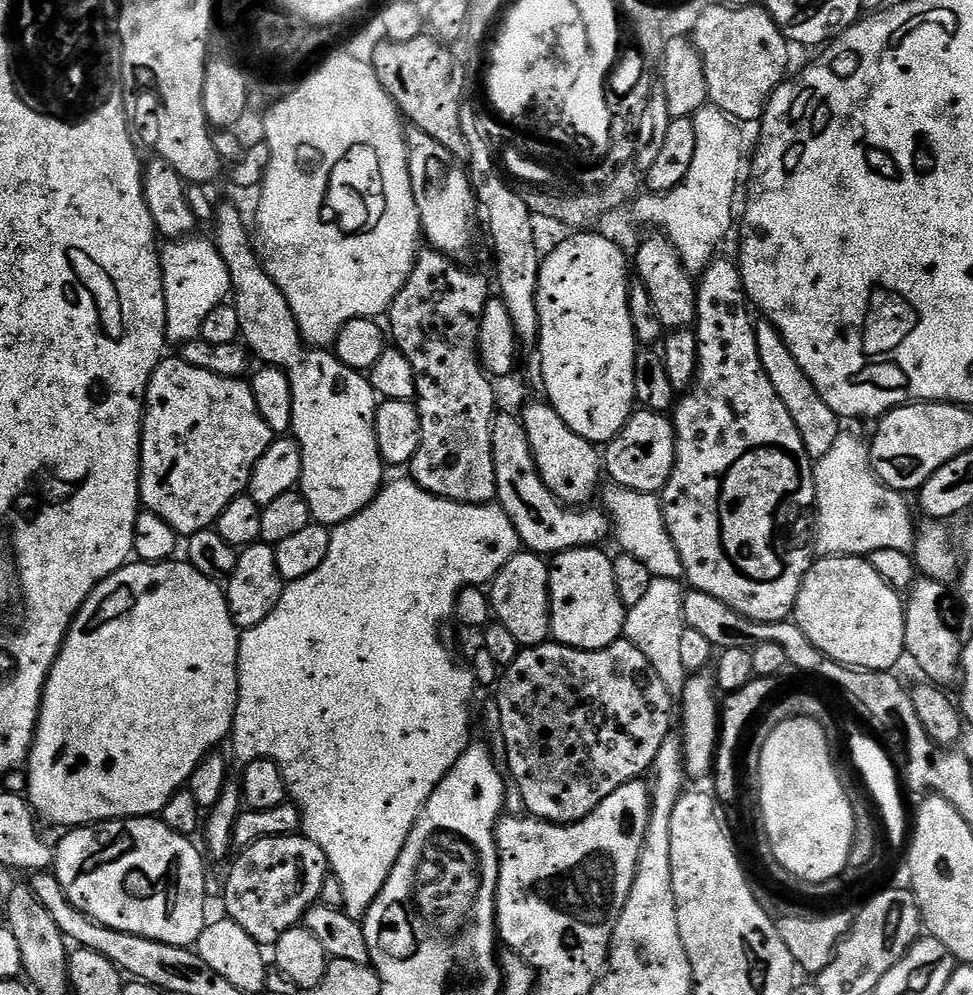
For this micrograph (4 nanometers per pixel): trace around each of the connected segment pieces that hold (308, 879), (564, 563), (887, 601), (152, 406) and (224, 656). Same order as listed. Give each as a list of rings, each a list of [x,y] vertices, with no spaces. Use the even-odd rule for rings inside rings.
[[[303,834],[263,836],[239,852],[240,857],[231,861],[232,869],[224,884],[227,919],[242,926],[256,944],[274,946],[320,900],[322,886],[330,874],[328,859],[322,854],[322,846]]]
[[[599,547],[571,548],[569,552],[557,552],[550,564],[548,573],[548,597],[552,611],[551,639],[557,644],[571,648],[581,648],[583,652],[593,652],[605,648],[621,639],[624,634],[626,609],[622,598],[618,598],[618,586],[614,586],[613,557],[600,552]]]
[[[825,556],[813,563],[802,582],[794,622],[821,654],[845,668],[886,672],[906,656],[904,605],[901,593],[887,584],[867,559]]]
[[[183,358],[168,359],[161,359],[159,366],[154,370],[152,381],[148,384],[148,399],[144,401],[144,422],[140,434],[140,499],[143,507],[158,518],[162,518],[162,522],[166,522],[174,529],[177,537],[187,538],[196,532],[209,531],[222,514],[222,510],[226,510],[226,506],[230,506],[230,502],[234,502],[236,496],[245,495],[254,466],[258,458],[262,458],[262,454],[266,454],[266,450],[272,445],[274,433],[259,413],[252,385],[247,379],[210,374],[210,370],[190,366]]]
[[[173,558],[161,560],[158,564],[129,562],[123,568],[119,568],[114,574],[110,574],[110,578],[106,578],[102,582],[98,582],[98,586],[94,586],[90,598],[86,598],[86,602],[78,610],[76,617],[72,619],[72,625],[68,627],[64,645],[56,656],[56,661],[50,670],[48,681],[44,687],[44,696],[40,699],[40,717],[36,719],[36,734],[32,738],[32,748],[28,752],[26,761],[26,769],[28,768],[28,792],[26,791],[26,799],[31,804],[33,813],[37,817],[43,818],[45,816],[52,824],[65,824],[63,827],[68,830],[79,828],[85,824],[98,824],[105,820],[127,820],[134,816],[155,817],[166,806],[166,802],[170,802],[170,798],[174,798],[174,794],[181,791],[187,785],[189,778],[194,774],[194,770],[208,757],[209,752],[219,749],[221,747],[220,743],[223,740],[225,743],[229,739],[232,723],[234,722],[234,714],[238,706],[238,650],[240,649],[241,633],[238,631],[236,623],[232,620],[225,589],[221,585],[219,588],[216,584],[219,583],[213,577],[202,574],[192,564],[180,558]]]

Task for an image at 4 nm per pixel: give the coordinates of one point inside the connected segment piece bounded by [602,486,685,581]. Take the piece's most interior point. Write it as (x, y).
(637, 518)

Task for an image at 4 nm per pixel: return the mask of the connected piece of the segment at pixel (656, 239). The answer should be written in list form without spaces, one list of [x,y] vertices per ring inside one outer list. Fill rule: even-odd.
[[[648,234],[640,244],[634,256],[634,272],[639,283],[646,286],[650,299],[654,301],[654,311],[658,314],[658,322],[662,322],[665,330],[692,328],[696,322],[696,290],[697,281],[693,273],[688,271],[682,258],[676,253],[672,243],[663,234]]]

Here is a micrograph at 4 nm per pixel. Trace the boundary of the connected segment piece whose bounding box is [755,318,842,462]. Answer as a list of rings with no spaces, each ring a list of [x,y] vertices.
[[[760,318],[755,321],[756,341],[758,342],[758,358],[762,358],[762,370],[766,370],[766,378],[774,382],[774,390],[778,390],[778,398],[782,398],[782,406],[790,410],[790,418],[794,418],[794,426],[798,426],[798,434],[802,438],[802,446],[806,446],[806,454],[812,461],[826,458],[838,442],[842,431],[842,420],[822,402],[822,394],[814,390],[814,382],[806,378],[802,366],[798,366],[798,358],[790,354],[790,346],[782,338],[782,334],[769,320]]]

